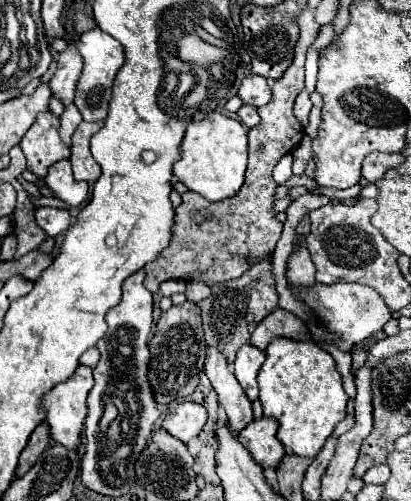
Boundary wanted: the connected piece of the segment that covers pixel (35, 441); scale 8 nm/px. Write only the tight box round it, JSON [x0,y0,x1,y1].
[16,424,52,476]

